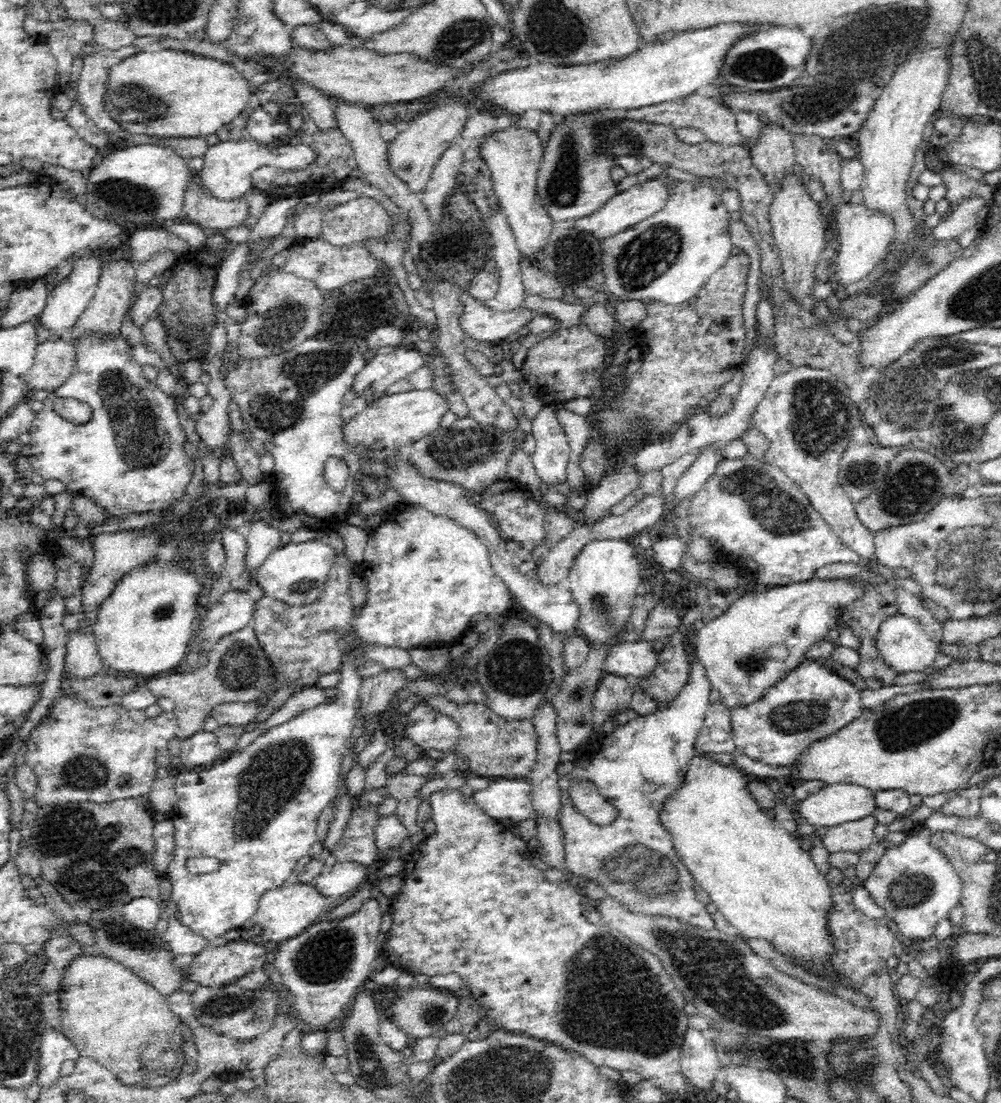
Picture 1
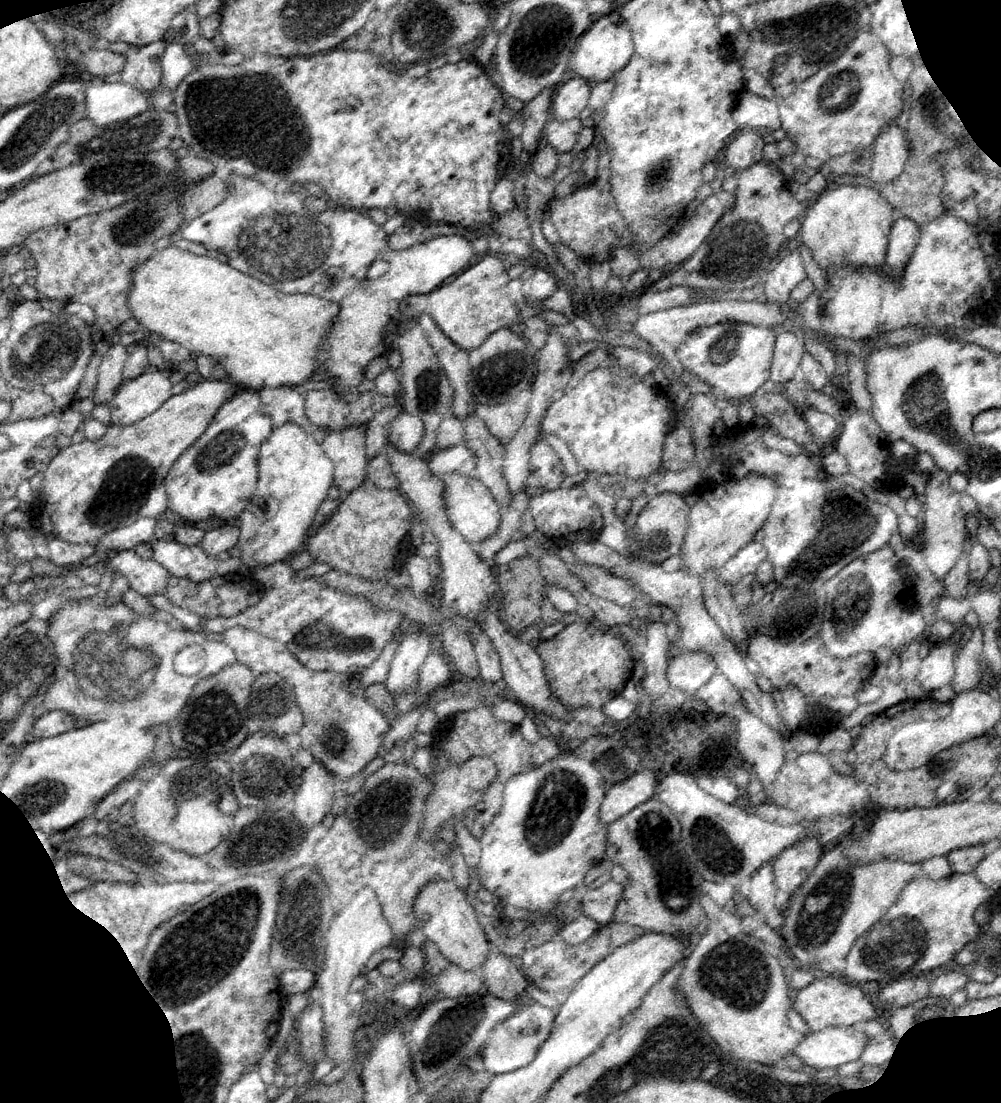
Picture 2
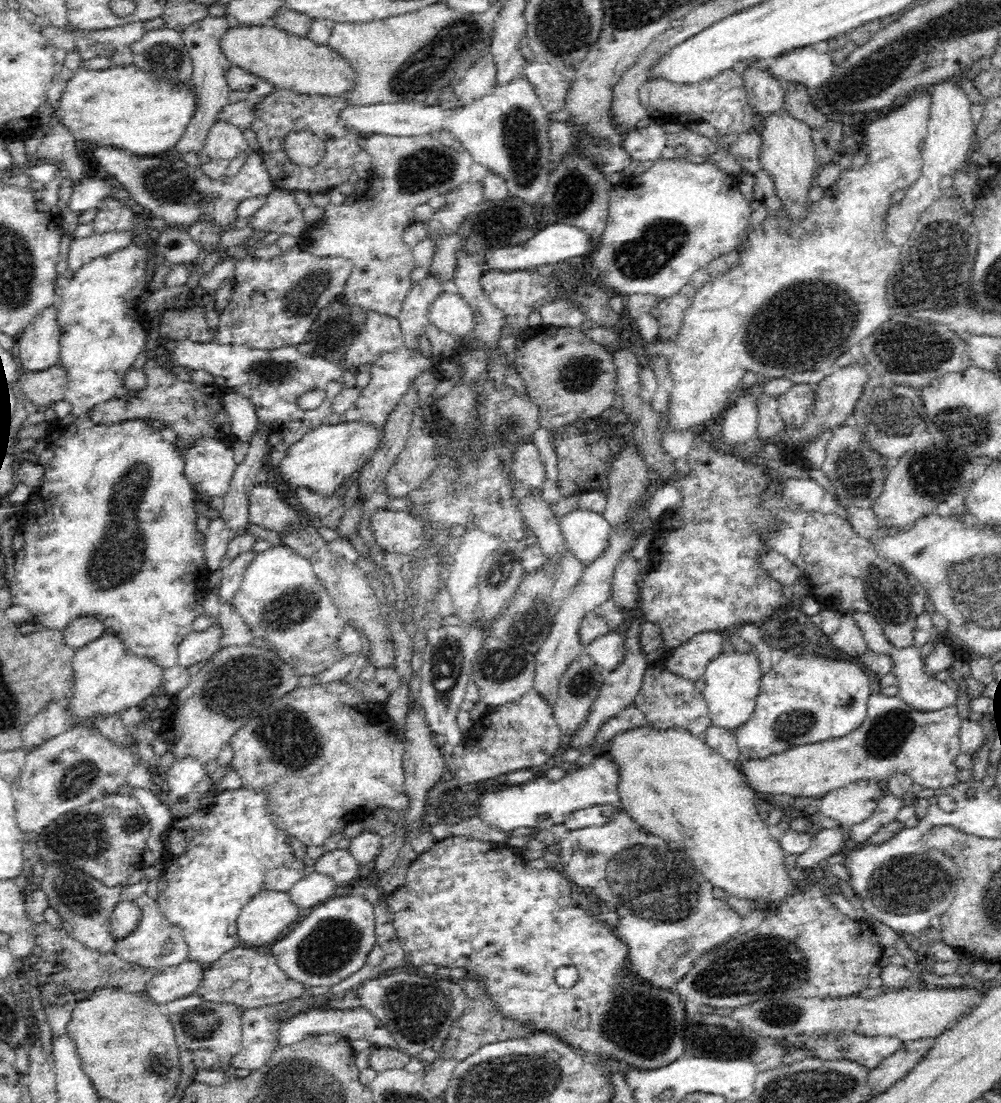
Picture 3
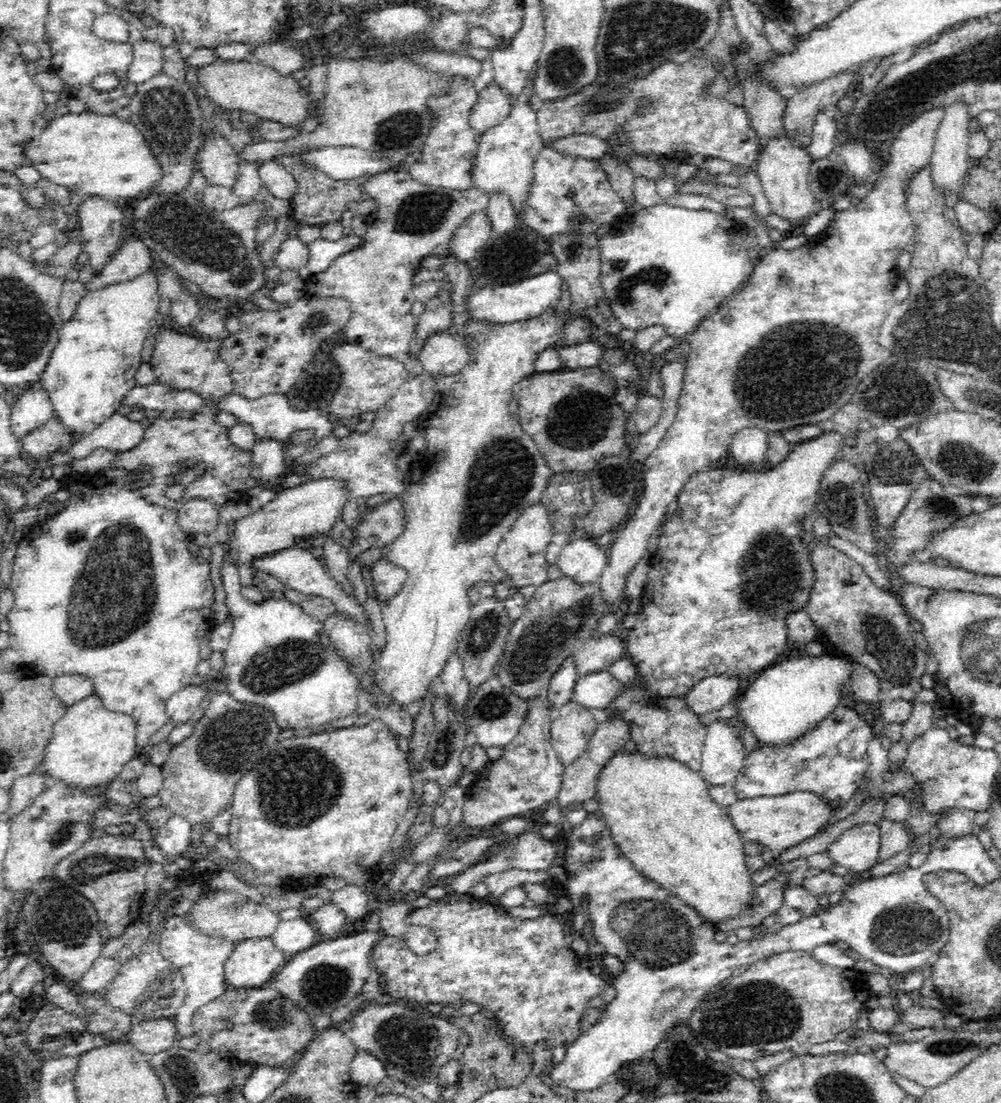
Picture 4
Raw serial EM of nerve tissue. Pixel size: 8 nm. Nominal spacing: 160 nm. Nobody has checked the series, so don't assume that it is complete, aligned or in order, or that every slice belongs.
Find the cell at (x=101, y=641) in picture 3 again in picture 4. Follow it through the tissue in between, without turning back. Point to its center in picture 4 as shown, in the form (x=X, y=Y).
(x=88, y=748)

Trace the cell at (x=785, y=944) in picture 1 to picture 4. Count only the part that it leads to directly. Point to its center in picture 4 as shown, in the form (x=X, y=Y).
(x=659, y=814)

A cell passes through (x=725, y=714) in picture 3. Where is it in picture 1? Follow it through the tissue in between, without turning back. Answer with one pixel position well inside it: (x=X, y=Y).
(x=746, y=651)

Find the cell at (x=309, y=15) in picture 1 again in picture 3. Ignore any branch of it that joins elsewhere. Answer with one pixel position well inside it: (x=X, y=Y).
(x=257, y=10)

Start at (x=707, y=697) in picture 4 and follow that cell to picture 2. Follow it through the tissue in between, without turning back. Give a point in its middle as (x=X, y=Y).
(x=345, y=448)

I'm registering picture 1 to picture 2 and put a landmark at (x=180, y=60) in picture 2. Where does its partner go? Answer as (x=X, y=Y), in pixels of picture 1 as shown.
(x=661, y=1090)

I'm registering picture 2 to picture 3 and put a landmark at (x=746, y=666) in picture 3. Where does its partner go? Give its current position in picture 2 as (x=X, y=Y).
(x=288, y=479)

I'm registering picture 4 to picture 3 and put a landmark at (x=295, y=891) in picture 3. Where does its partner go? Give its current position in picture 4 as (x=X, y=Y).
(x=291, y=934)

